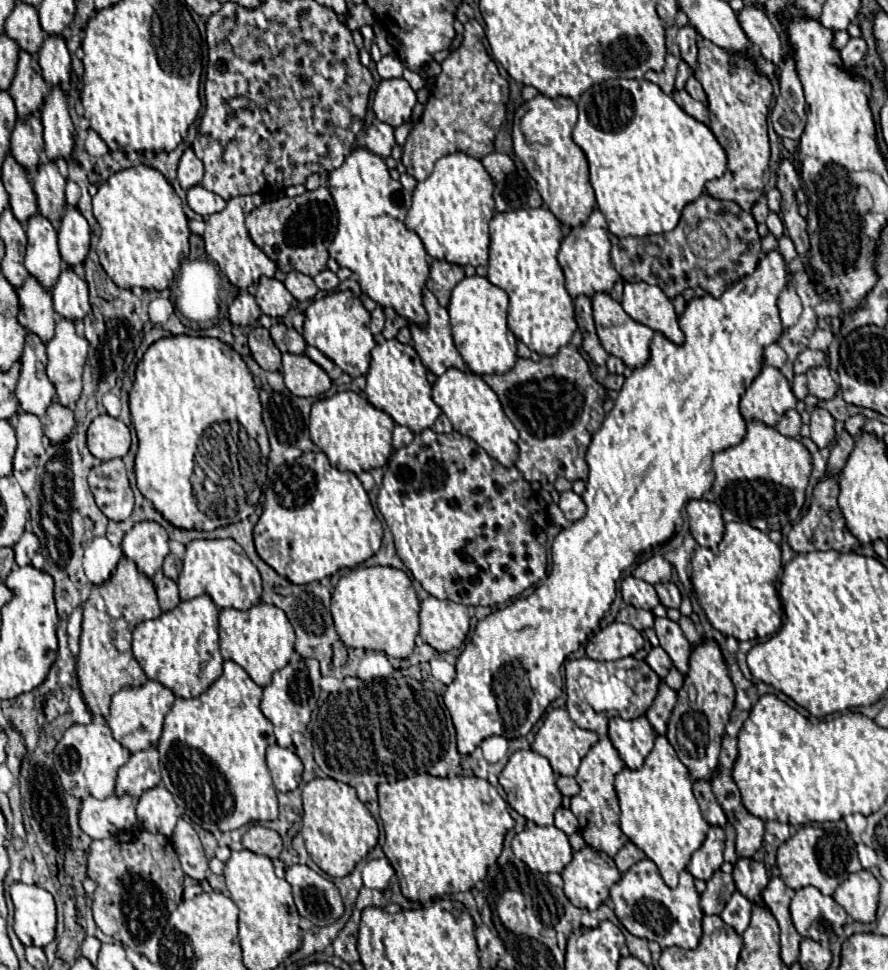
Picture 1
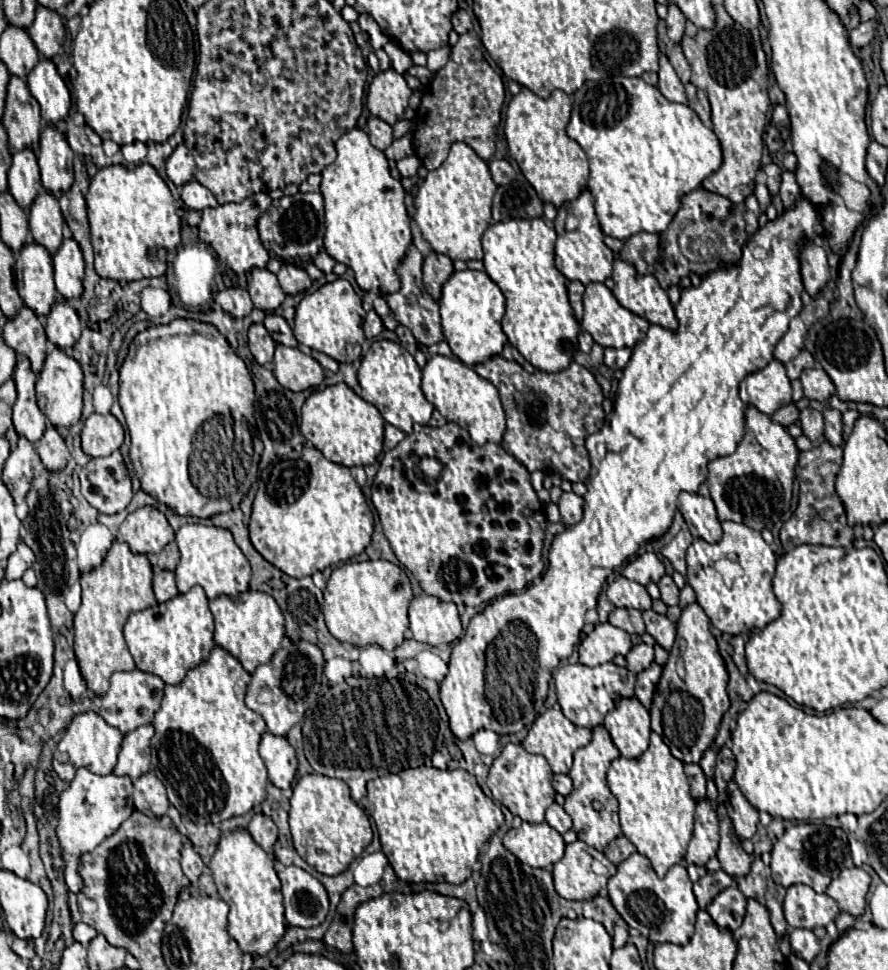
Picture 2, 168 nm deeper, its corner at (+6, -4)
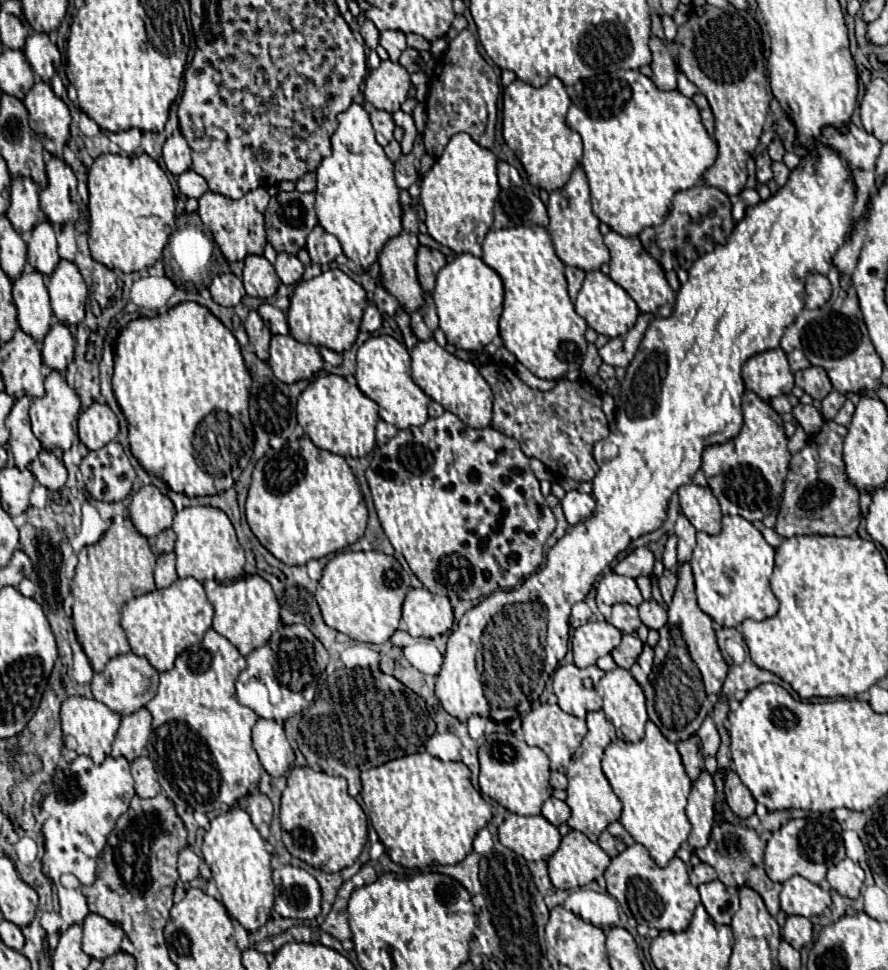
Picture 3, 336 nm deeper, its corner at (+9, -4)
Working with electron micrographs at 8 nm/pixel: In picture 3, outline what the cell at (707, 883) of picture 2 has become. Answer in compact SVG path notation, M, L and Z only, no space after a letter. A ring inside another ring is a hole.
M699 864L699 866L695 866L695 868L691 870L691 882L693 882L695 886L705 884L705 882L711 882L711 880L715 880L715 878L717 878L715 870L713 870L711 866L707 866L707 864Z

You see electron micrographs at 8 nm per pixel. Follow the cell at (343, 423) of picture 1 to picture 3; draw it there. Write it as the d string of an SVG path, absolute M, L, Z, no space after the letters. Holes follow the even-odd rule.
M325 374L309 382L297 400L297 420L315 446L339 456L365 456L375 448L375 424L379 406L343 376Z

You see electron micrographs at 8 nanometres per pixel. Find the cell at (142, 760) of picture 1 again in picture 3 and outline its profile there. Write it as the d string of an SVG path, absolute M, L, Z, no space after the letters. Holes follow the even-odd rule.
M139 708L137 712L123 716L121 728L113 740L115 758L119 758L119 754L123 754L123 758L127 758L129 762L139 758L147 744L149 732L151 732L151 714L147 708Z

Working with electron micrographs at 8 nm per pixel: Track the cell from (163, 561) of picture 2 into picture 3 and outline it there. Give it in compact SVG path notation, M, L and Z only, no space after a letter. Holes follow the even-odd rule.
M171 528L163 530L163 532L157 536L155 548L157 548L157 552L173 552L173 548L175 548L175 532L173 532Z

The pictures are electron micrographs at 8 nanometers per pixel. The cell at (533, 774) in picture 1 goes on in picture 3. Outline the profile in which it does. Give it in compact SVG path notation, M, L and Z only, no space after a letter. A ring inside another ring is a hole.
M495 732L487 736L477 754L481 764L479 788L485 796L521 816L533 816L541 812L543 802L553 794L549 784L549 758L541 748L529 746L521 734Z

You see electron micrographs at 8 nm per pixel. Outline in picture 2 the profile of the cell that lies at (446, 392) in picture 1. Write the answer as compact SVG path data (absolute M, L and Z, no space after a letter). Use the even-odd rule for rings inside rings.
M436 354L426 362L422 370L422 392L448 422L466 428L470 432L470 438L478 446L484 446L488 442L502 442L502 436L506 432L506 420L498 390L490 382L480 378L474 368L466 366L460 360L450 360Z

